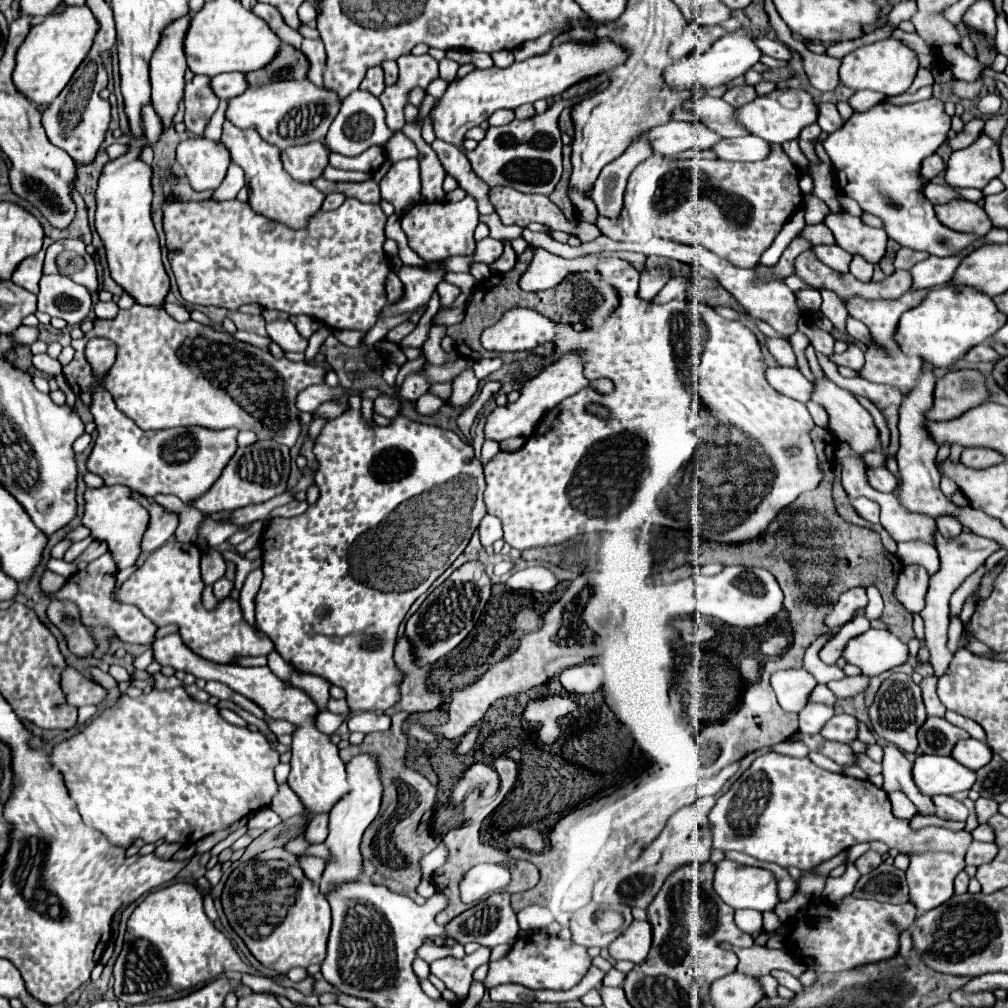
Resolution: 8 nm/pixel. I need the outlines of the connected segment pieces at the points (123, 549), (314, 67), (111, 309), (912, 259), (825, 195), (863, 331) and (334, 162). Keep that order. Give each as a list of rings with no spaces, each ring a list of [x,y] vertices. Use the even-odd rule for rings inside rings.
[[[101,486],[85,490],[85,512],[81,524],[91,530],[93,540],[107,542],[115,566],[123,570],[133,566],[139,556],[141,532],[145,532],[145,524],[149,522],[147,514],[149,512],[145,512],[145,508],[137,500],[133,500],[131,490],[127,486]]]
[[[303,40],[301,52],[305,52],[309,60],[309,74],[307,80],[311,80],[315,86],[321,86],[323,82],[323,70],[325,70],[325,50],[321,40]]]
[[[97,302],[97,304],[95,304],[95,314],[97,314],[97,318],[103,318],[103,320],[115,318],[117,312],[119,312],[119,306],[117,306],[115,302]]]
[[[901,248],[895,256],[895,268],[901,268],[901,270],[909,270],[913,264],[925,260],[929,254],[927,252],[917,252],[917,250],[911,250],[911,248]]]
[[[821,162],[819,166],[809,164],[809,168],[811,168],[813,184],[815,184],[813,194],[819,196],[819,198],[829,206],[831,212],[841,212],[841,206],[839,206],[839,202],[837,202],[837,198],[835,198],[835,194],[837,194],[837,186],[835,186],[833,168],[831,168],[829,164],[825,164],[825,162]]]
[[[847,318],[847,332],[857,340],[857,342],[861,342],[865,346],[875,346],[875,342],[873,342],[873,338],[870,336],[869,328],[861,322],[861,320],[857,320],[857,318]]]
[[[371,146],[353,158],[333,152],[333,154],[329,154],[329,164],[335,168],[341,168],[341,170],[361,170],[361,172],[375,174],[383,166],[385,158],[387,158],[387,154],[385,154],[383,146]]]

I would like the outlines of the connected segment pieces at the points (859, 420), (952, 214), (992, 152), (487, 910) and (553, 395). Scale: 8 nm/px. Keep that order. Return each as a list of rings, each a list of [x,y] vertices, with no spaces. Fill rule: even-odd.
[[[809,346],[805,351],[810,369],[813,373],[813,392],[811,392],[811,400],[821,404],[827,414],[829,414],[829,428],[837,434],[839,440],[847,442],[855,452],[869,452],[869,450],[879,450],[879,432],[873,424],[873,418],[871,414],[857,402],[857,398],[849,392],[849,390],[843,390],[839,388],[835,382],[831,382],[825,374],[823,374],[823,368],[819,365],[819,362],[816,357],[815,350]]]
[[[957,198],[947,204],[937,204],[935,212],[945,226],[959,232],[977,232],[981,236],[993,228],[993,222],[987,212],[979,204],[969,202],[965,198]]]
[[[981,132],[981,136],[969,148],[951,154],[945,170],[945,180],[949,186],[983,188],[989,180],[997,178],[1001,170],[1003,164],[999,142]]]
[[[495,892],[487,900],[475,904],[473,908],[465,910],[463,914],[455,916],[451,922],[445,924],[445,936],[453,938],[457,944],[467,944],[467,942],[479,942],[481,946],[495,948],[499,944],[511,946],[517,938],[519,924],[515,918],[515,912],[509,906],[509,894],[507,892]]]
[[[577,350],[567,352],[563,358],[559,358],[551,366],[547,366],[541,374],[531,378],[523,386],[521,398],[517,402],[507,404],[507,406],[497,406],[487,418],[484,430],[485,439],[492,439],[500,444],[503,440],[515,438],[515,436],[531,436],[531,432],[539,424],[541,416],[545,416],[545,412],[549,408],[555,408],[561,400],[565,400],[573,392],[579,392],[589,386],[590,381],[583,376],[583,368],[581,368],[583,360],[581,358],[583,356],[579,356]]]

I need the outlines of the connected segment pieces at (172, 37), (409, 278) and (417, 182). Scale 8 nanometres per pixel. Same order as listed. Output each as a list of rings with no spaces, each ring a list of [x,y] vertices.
[[[189,16],[177,20],[177,24],[169,26],[165,30],[165,38],[161,38],[161,44],[157,48],[157,54],[153,54],[151,58],[151,86],[153,86],[153,108],[157,110],[157,114],[163,118],[165,128],[171,126],[171,118],[177,112],[177,104],[183,98],[183,86],[185,86],[185,70],[187,70],[187,62],[185,62],[185,54],[181,48],[181,40],[185,36],[185,28],[189,26]]]
[[[431,264],[431,268],[409,268],[403,266],[399,272],[403,286],[403,296],[395,304],[387,304],[379,318],[389,318],[389,316],[399,316],[417,310],[419,306],[425,306],[435,292],[437,284],[443,280],[443,272]]]
[[[399,160],[381,180],[381,198],[395,206],[397,216],[403,216],[413,204],[421,200],[421,172],[419,160]]]

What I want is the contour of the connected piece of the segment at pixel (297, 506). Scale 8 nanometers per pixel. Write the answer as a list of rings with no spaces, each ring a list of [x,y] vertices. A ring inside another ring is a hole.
[[[291,500],[289,504],[285,504],[285,506],[279,506],[279,508],[275,508],[267,518],[265,518],[265,524],[269,522],[269,518],[273,518],[273,516],[299,516],[299,514],[303,514],[305,510],[307,510],[307,502],[303,500],[303,502],[297,502],[297,500]]]

